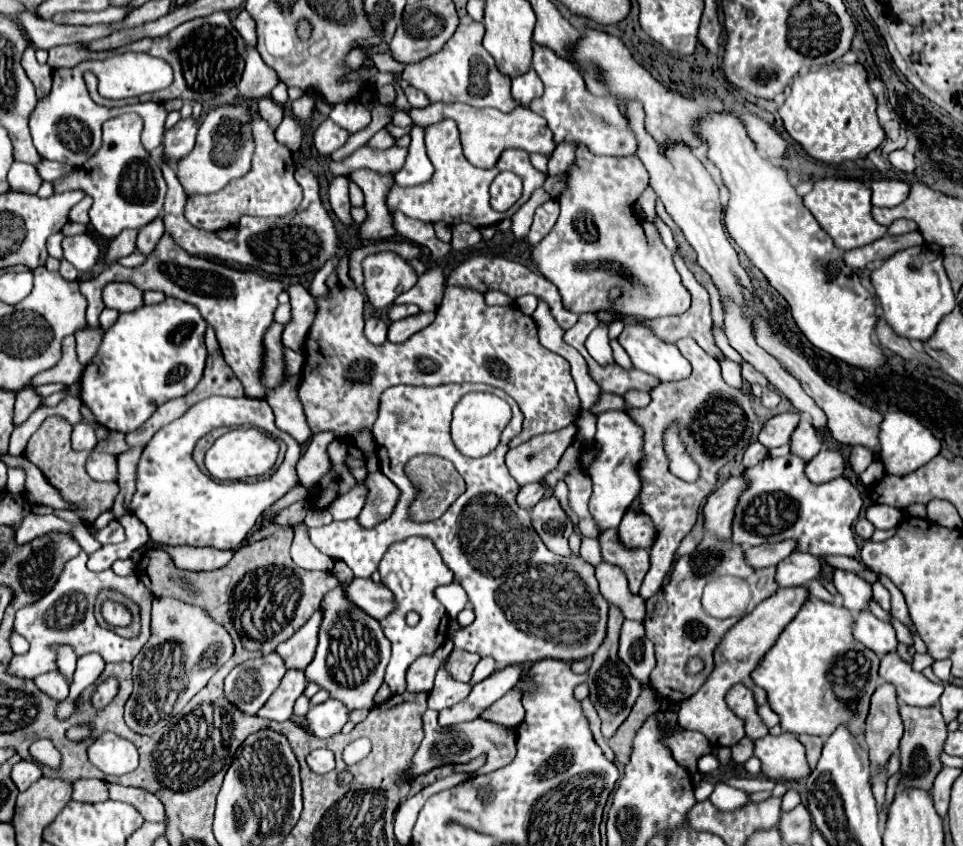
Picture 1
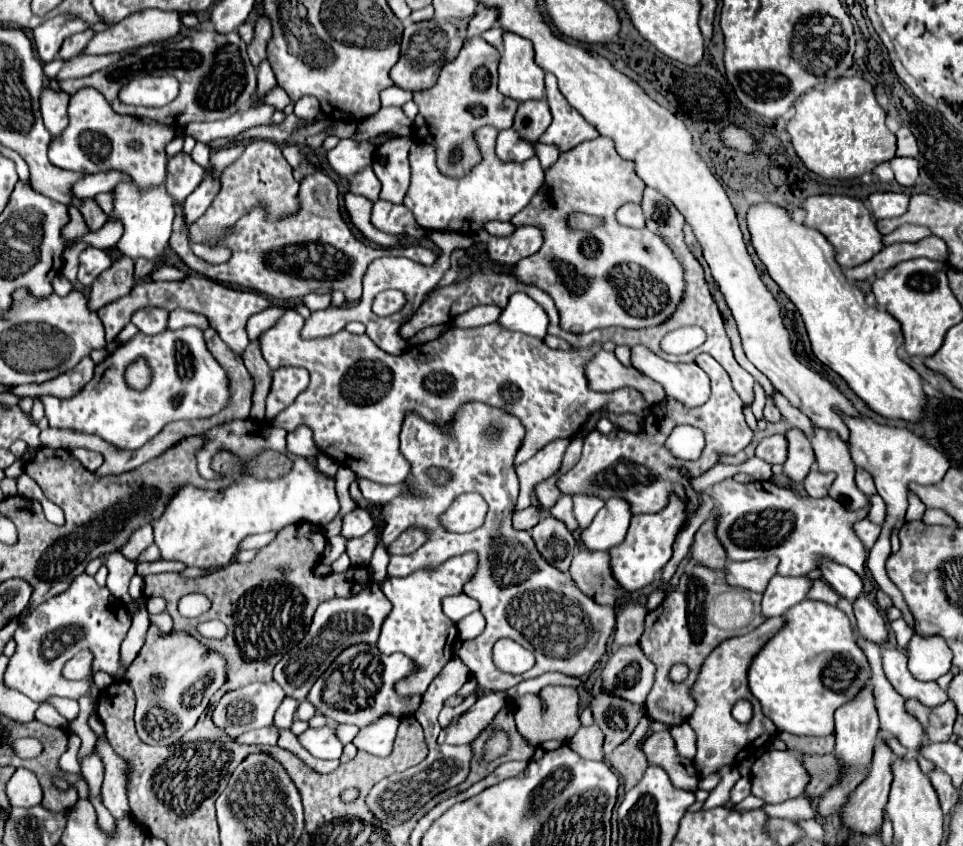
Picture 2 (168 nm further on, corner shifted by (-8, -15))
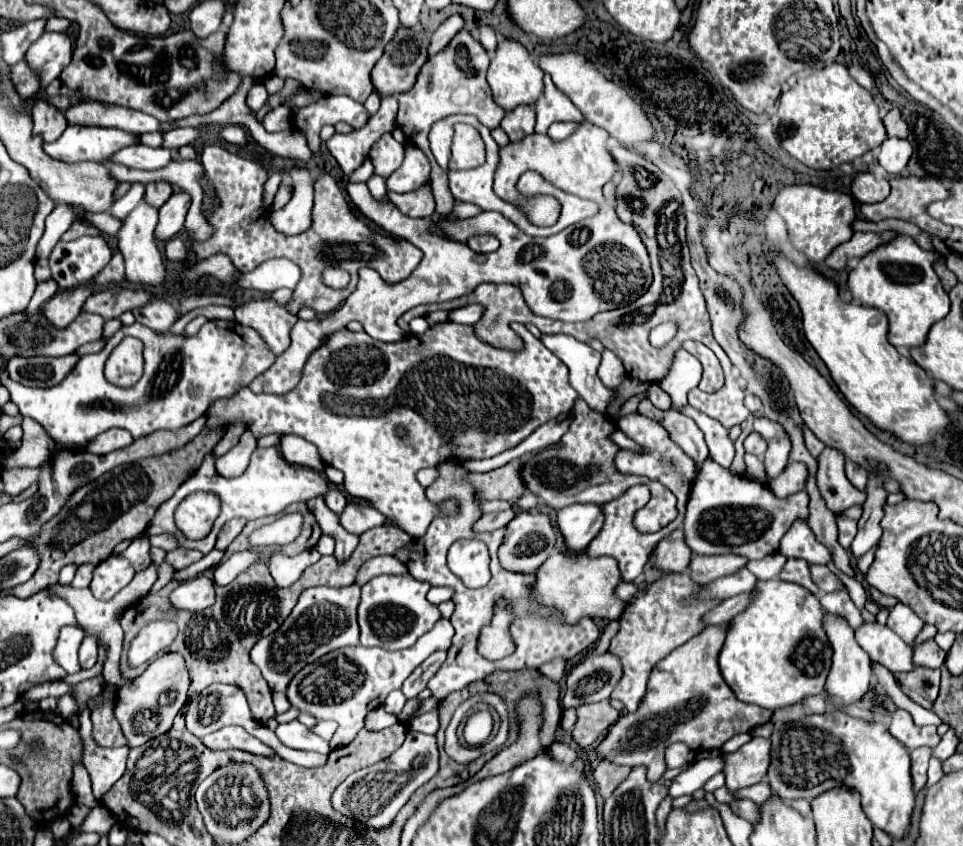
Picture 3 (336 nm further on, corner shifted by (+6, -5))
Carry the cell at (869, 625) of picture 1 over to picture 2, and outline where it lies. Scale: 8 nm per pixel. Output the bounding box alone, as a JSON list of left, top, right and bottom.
[854,596,890,648]

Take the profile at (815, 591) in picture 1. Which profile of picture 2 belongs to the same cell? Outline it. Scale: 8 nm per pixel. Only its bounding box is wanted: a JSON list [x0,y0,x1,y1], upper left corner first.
[808,580,840,604]

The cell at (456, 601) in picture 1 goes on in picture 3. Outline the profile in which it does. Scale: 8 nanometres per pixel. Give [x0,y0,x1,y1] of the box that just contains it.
[428,588,452,604]

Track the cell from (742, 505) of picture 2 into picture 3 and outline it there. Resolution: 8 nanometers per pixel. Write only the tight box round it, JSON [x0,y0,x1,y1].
[684,458,808,560]

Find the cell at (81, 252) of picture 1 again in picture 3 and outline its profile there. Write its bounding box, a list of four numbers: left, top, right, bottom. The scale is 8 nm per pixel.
[50,236,112,290]

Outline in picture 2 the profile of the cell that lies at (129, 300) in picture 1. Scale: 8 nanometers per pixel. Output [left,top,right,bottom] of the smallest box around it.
[132,306,168,334]

